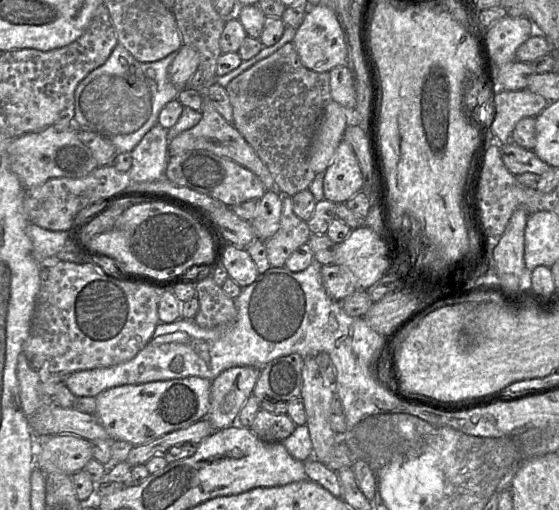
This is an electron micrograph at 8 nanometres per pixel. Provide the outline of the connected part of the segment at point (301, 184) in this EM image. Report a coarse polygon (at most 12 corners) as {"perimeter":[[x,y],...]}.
{"perimeter":[[289,42],[232,79],[233,125],[282,195],[317,175],[329,72]]}

